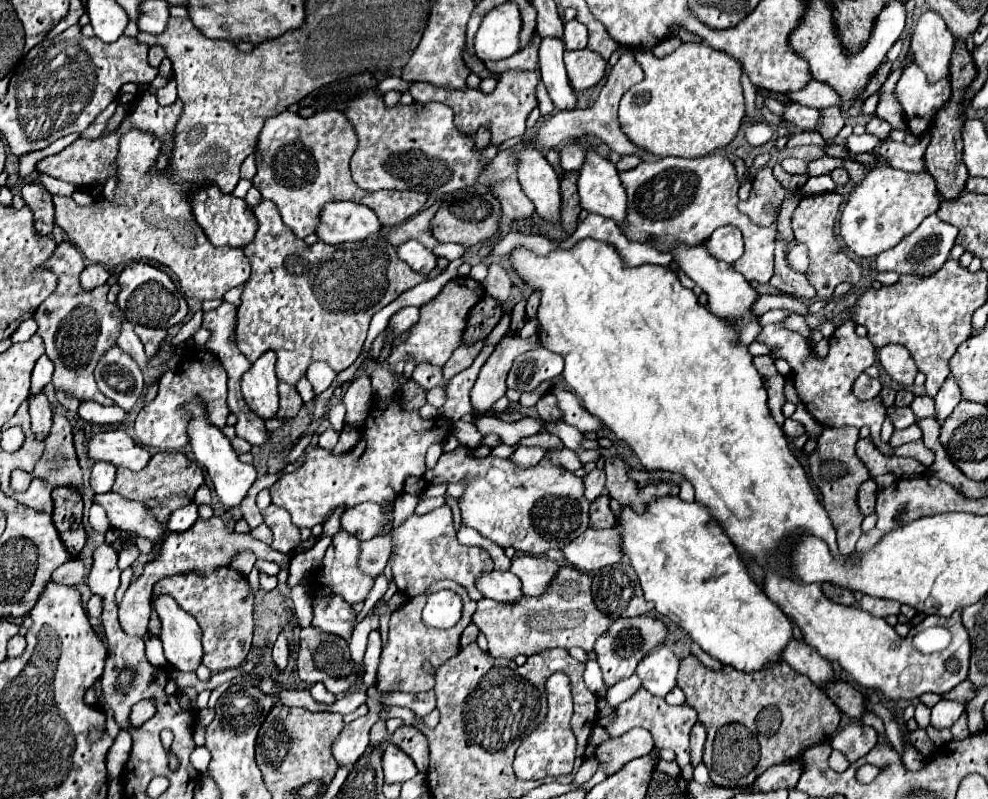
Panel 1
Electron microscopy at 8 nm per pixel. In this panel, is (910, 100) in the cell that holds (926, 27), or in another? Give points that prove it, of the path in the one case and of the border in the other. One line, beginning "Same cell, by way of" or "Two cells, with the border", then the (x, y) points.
Two cells, with the border (913, 59), (926, 73), (930, 82), (937, 82), (942, 78), (950, 78)

